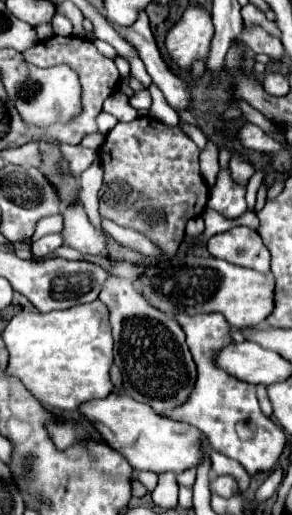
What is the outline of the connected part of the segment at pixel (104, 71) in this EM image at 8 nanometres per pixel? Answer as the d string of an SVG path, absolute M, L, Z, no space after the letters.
M55 35L55 37L51 37L51 39L47 39L47 41L39 41L35 47L27 49L23 55L29 59L29 63L39 65L39 67L51 67L51 65L61 65L61 63L69 65L73 71L77 71L79 83L81 83L81 87L83 87L83 111L81 111L81 115L77 115L77 117L75 117L71 123L67 123L67 125L55 123L55 127L49 127L49 129L47 129L47 135L55 135L59 141L69 143L69 145L79 145L85 135L97 133L99 129L97 129L95 119L97 119L97 115L101 113L101 105L103 105L103 101L105 101L111 93L115 93L117 83L119 83L119 79L121 79L115 63L113 63L111 59L103 57L103 55L97 51L97 47L91 43L91 39L81 39L81 37L75 37L75 35L71 35L71 37L57 37L57 35Z

